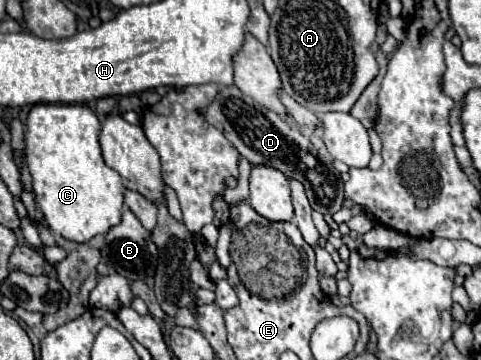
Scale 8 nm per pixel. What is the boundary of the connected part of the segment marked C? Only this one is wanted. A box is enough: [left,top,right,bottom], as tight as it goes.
[25,104,125,244]

